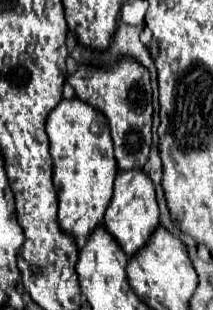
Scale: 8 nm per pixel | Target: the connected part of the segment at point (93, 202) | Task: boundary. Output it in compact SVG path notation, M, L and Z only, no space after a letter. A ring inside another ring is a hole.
M76 98L62 100L48 116L46 134L50 140L54 186L58 192L58 226L76 240L86 240L104 220L116 178L116 160L106 120L92 110L92 106ZM94 122L102 124L102 134L92 134L90 126Z

